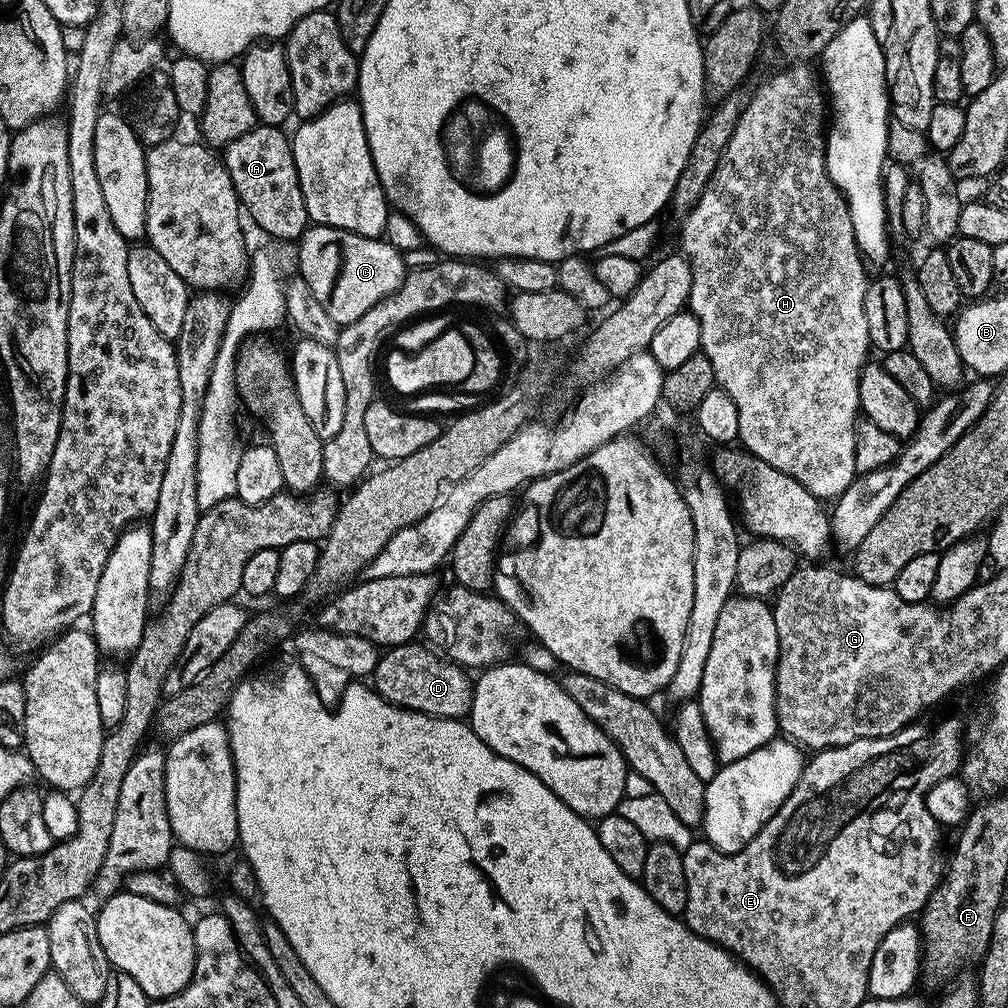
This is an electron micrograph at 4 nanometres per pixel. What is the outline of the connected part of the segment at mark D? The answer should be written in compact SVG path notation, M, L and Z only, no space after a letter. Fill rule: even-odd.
M416 643L399 644L397 648L387 649L381 655L370 677L378 695L400 708L427 716L441 716L447 720L467 717L472 705L473 685L469 673L431 647Z

